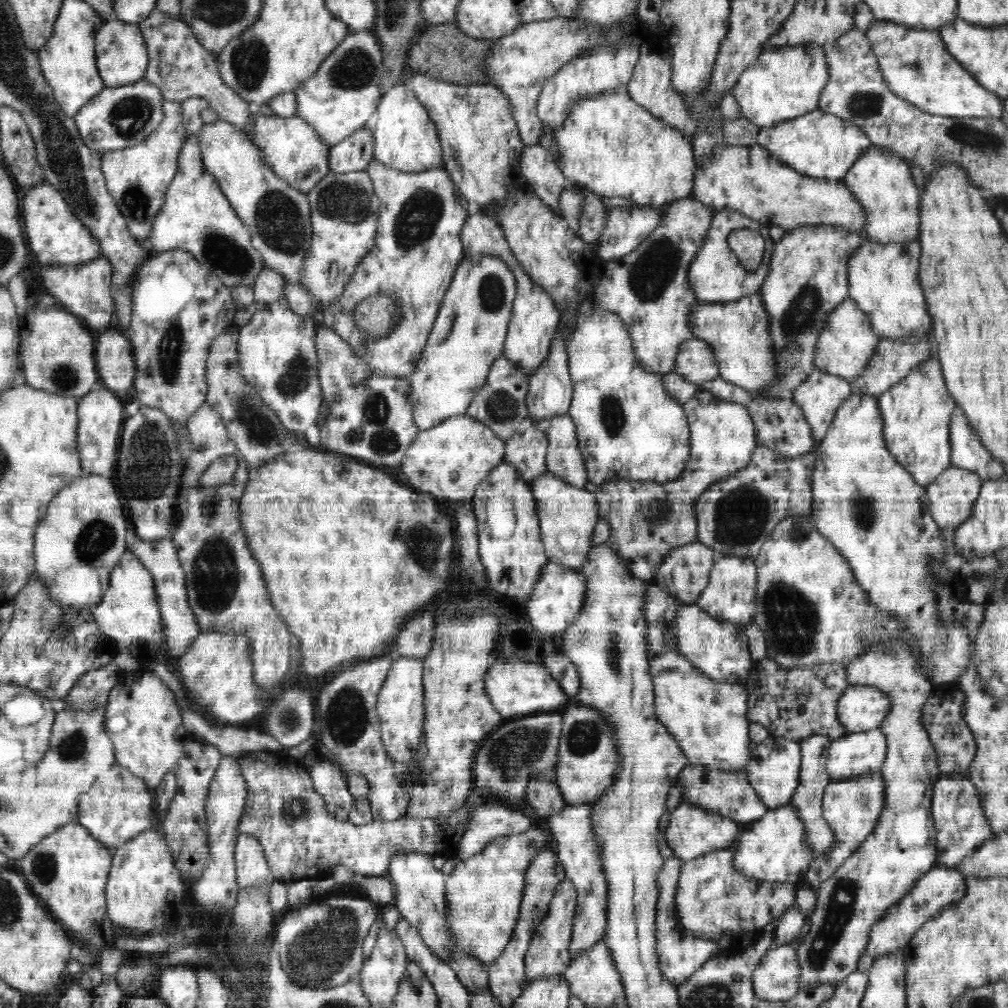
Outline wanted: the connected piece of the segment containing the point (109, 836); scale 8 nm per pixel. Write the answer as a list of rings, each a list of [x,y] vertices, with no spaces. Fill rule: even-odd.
[[[114,764],[108,772],[101,772],[88,792],[80,795],[76,822],[84,825],[88,833],[104,844],[105,848],[114,850],[132,840],[143,830],[156,825],[154,800],[154,791],[148,788],[143,778]]]

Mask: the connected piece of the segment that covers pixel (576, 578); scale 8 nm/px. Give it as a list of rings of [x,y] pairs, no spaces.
[[[554,561],[544,564],[542,576],[536,582],[528,602],[524,605],[532,629],[545,634],[563,634],[568,627],[576,622],[578,614],[582,612],[584,596],[586,596],[586,580],[584,580],[582,570],[568,569]]]

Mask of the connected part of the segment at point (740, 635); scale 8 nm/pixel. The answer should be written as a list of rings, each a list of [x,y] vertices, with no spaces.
[[[686,604],[674,616],[672,633],[676,640],[676,651],[682,653],[692,666],[699,668],[711,679],[720,678],[727,684],[745,685],[754,661],[750,657],[749,641],[744,631],[744,625],[716,620],[697,604]]]

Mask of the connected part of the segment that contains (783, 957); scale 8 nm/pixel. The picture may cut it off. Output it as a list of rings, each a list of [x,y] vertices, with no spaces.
[[[787,946],[768,950],[754,969],[753,986],[759,1000],[779,1003],[794,997],[801,988],[797,952]]]

